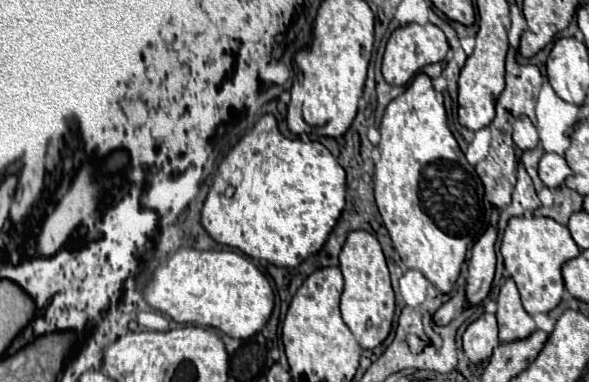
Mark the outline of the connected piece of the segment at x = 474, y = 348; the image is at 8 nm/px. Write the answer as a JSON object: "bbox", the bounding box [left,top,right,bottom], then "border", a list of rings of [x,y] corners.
{"bbox":[462,314,500,364],"border":[[[482,314],[476,322],[472,322],[466,328],[462,340],[464,340],[464,352],[474,364],[488,360],[492,356],[492,350],[500,344],[496,316]]]}

